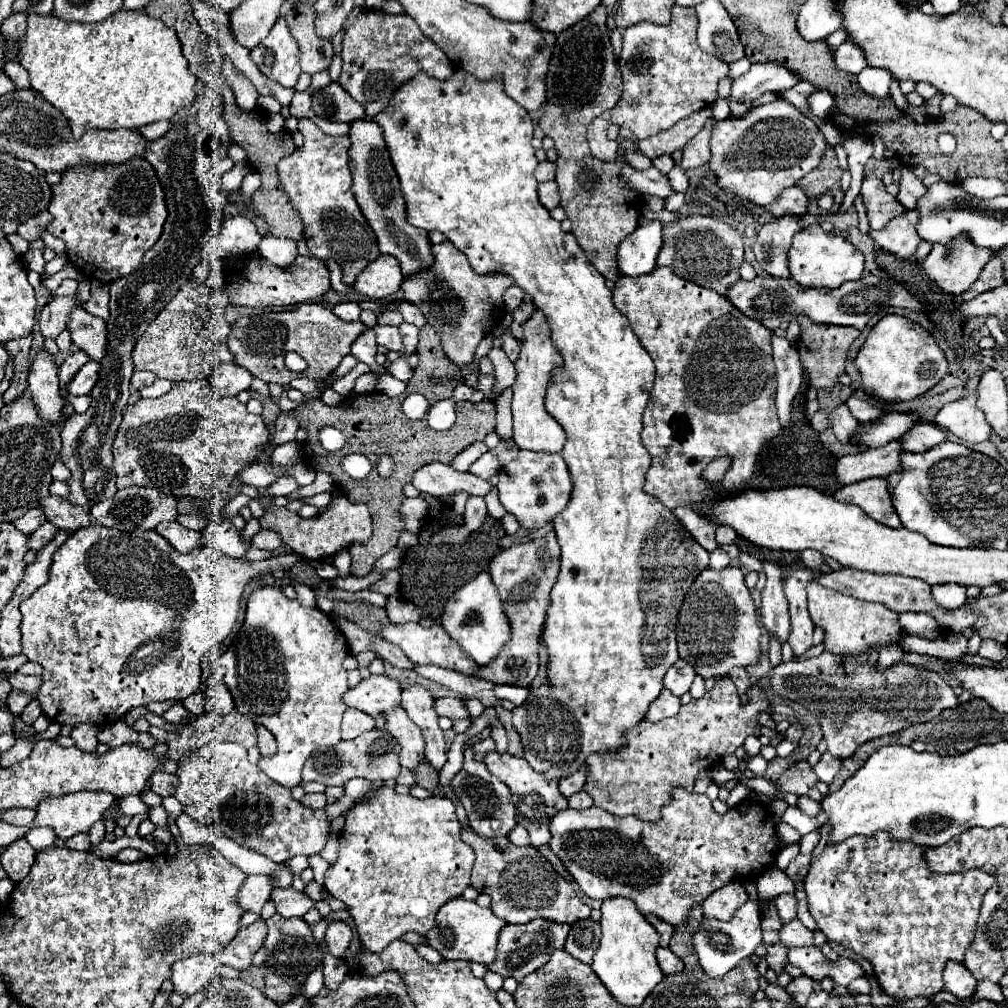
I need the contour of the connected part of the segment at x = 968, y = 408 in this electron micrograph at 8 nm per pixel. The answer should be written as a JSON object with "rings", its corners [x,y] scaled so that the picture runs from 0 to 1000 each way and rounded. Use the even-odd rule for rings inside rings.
{"rings":[[[961,392],[961,394],[955,394],[951,398],[938,402],[930,410],[928,422],[936,424],[938,428],[961,439],[979,438],[983,432],[983,424],[977,418],[975,408],[969,406],[967,402],[967,392]]]}

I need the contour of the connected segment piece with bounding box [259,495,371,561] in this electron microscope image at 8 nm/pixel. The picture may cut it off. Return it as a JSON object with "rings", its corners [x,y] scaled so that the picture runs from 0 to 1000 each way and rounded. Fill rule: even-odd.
{"rings":[[[342,491],[337,492],[329,496],[320,509],[316,509],[314,513],[309,513],[309,515],[299,515],[295,509],[289,509],[283,503],[271,505],[271,503],[267,503],[271,497],[269,493],[257,493],[259,499],[265,503],[265,509],[257,515],[259,525],[269,525],[269,527],[277,529],[281,535],[281,541],[285,545],[289,545],[289,547],[293,547],[309,557],[324,555],[324,553],[332,551],[334,547],[338,547],[340,543],[346,543],[348,539],[366,537],[366,533],[368,533],[368,509],[366,509],[364,501],[348,499]]]}

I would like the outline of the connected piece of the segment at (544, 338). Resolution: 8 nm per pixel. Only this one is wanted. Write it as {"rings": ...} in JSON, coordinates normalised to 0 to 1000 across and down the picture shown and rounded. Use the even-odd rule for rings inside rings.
{"rings":[[[531,307],[525,314],[525,318],[519,322],[519,338],[515,356],[511,358],[511,380],[509,380],[509,438],[515,441],[515,445],[525,447],[539,447],[539,449],[557,449],[561,441],[561,428],[559,424],[541,408],[541,390],[547,380],[547,372],[553,364],[559,362],[559,354],[555,352],[553,344],[547,338],[547,324],[543,320],[543,314],[537,311],[537,307]]]}

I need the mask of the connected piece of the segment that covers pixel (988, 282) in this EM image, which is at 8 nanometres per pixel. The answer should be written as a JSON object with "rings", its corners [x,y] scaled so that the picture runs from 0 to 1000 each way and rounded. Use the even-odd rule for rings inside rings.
{"rings":[[[985,255],[985,257],[975,265],[971,277],[953,293],[953,297],[955,297],[955,299],[963,299],[963,297],[967,297],[967,295],[973,293],[973,291],[979,291],[979,289],[983,289],[983,287],[987,287],[987,285],[993,285],[995,281],[997,281],[995,267],[991,265],[991,257]]]}

